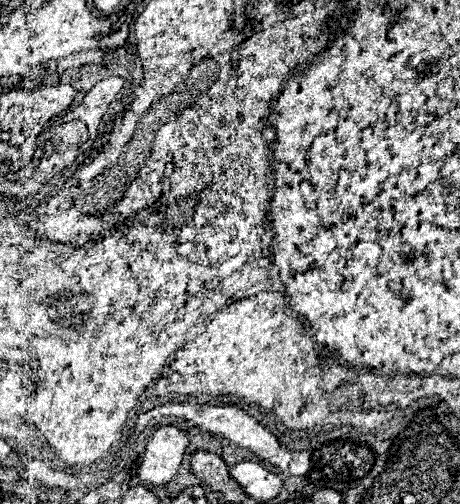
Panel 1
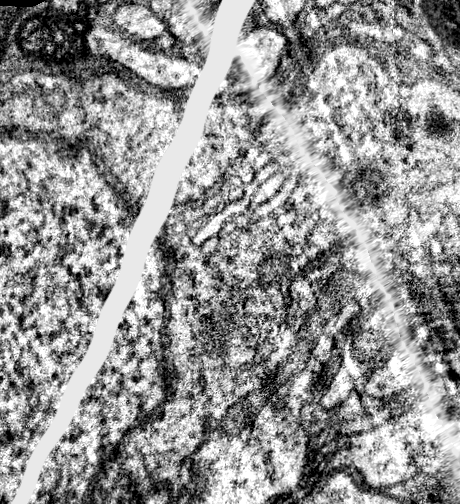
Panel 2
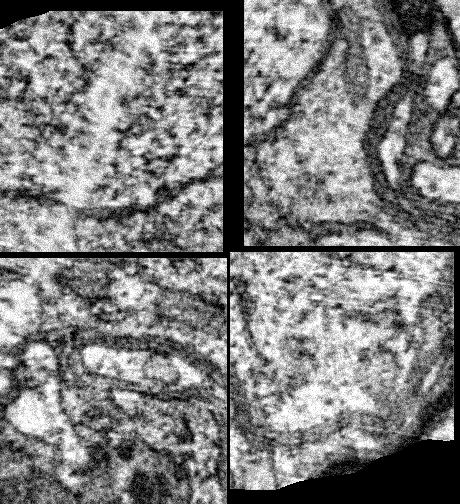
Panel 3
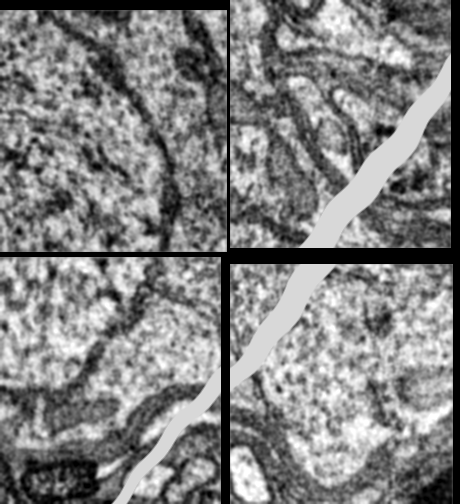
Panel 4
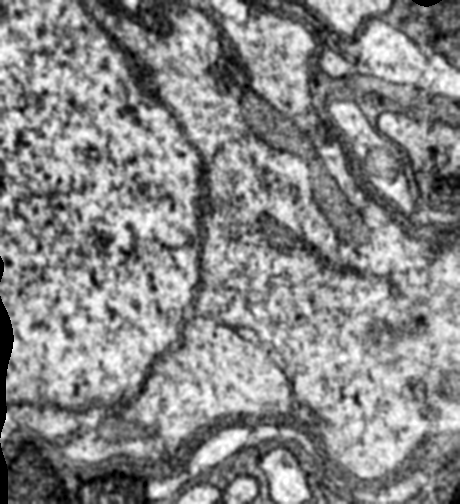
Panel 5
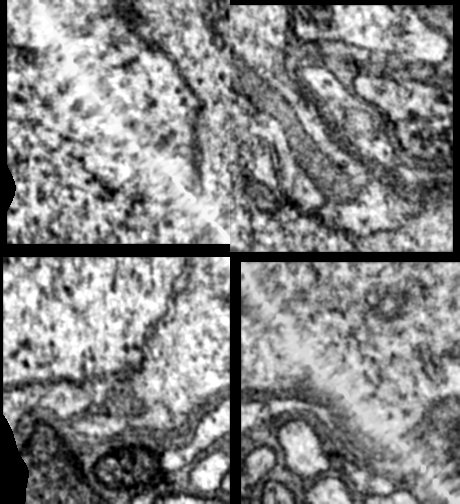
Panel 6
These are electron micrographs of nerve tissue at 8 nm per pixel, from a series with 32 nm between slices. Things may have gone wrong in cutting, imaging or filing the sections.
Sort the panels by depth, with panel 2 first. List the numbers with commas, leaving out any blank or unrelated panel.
2, 1, 6, 5, 4, 3

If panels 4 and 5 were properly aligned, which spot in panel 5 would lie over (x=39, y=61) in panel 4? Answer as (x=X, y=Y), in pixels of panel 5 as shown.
(x=83, y=72)

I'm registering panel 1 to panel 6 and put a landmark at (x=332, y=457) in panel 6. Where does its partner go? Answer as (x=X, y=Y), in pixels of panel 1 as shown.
(x=137, y=467)

